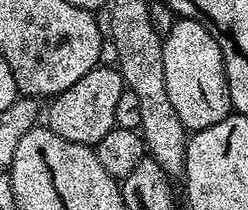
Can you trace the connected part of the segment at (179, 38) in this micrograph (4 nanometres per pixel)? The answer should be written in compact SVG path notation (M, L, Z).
M189 18L176 20L168 34L163 35L163 40L162 68L166 68L166 93L170 95L170 104L174 104L174 112L178 112L178 120L182 120L182 124L190 132L195 132L210 128L228 117L230 113L228 81L218 40L214 40L214 36L210 36L210 32L205 26L198 24L198 20Z

